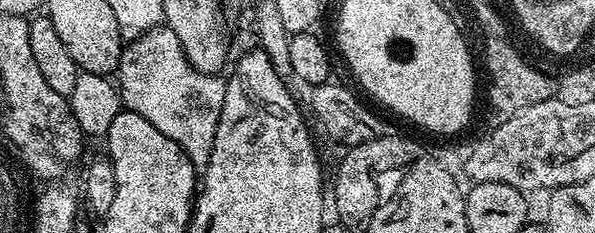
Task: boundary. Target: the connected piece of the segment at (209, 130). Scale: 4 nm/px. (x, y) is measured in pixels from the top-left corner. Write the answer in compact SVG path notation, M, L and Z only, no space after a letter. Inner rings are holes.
M160 25L124 46L117 86L126 110L144 117L170 140L177 141L193 161L196 172L207 170L225 101L227 84L222 76L196 70L185 57L177 35Z

